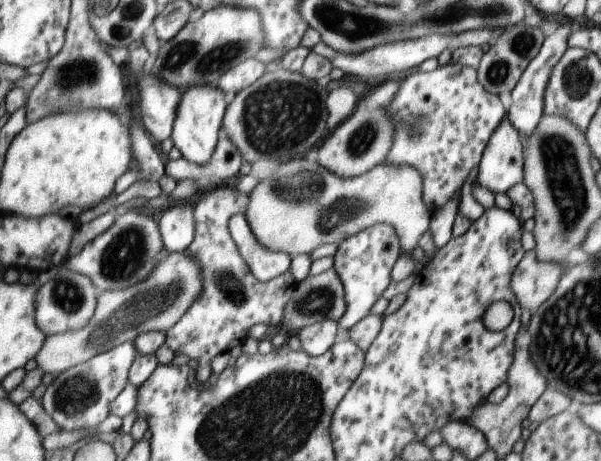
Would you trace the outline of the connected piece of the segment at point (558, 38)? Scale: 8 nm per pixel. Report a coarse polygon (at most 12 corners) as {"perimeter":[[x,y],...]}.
{"perimeter":[[576,26],[543,37],[510,92],[510,125],[522,139],[543,114],[544,89]]}

